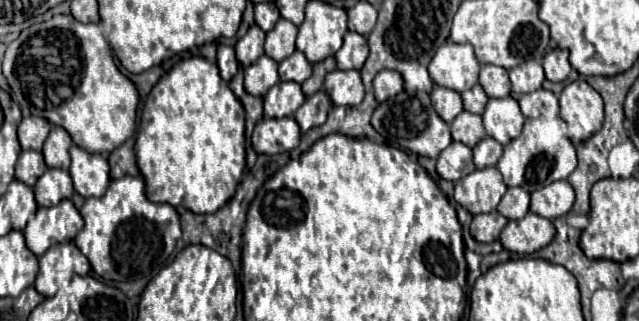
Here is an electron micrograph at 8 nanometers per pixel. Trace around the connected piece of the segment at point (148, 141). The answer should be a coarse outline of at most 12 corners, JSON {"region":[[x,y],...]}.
{"region":[[204,57],[150,91],[154,203],[216,213],[242,179],[244,107]]}

